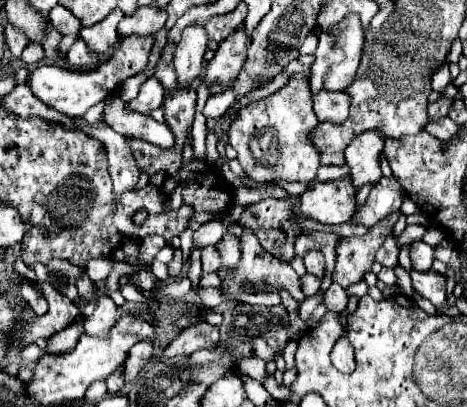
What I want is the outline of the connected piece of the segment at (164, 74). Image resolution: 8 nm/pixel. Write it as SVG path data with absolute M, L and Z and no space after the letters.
M174 42L166 44L166 48L162 52L162 58L158 60L158 66L156 66L156 72L154 72L154 76L162 82L162 86L168 92L174 92L174 88L178 88L178 80L176 80L172 58L174 58Z

